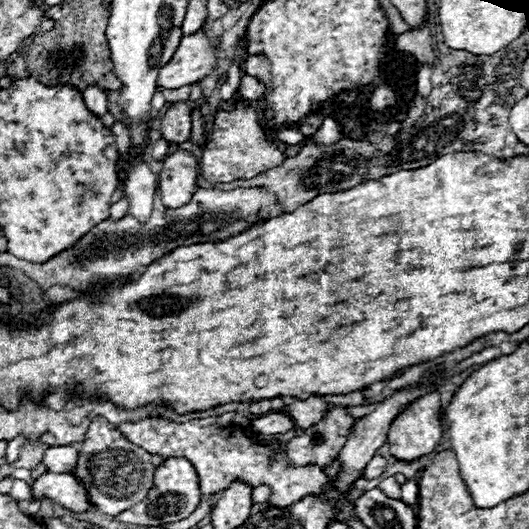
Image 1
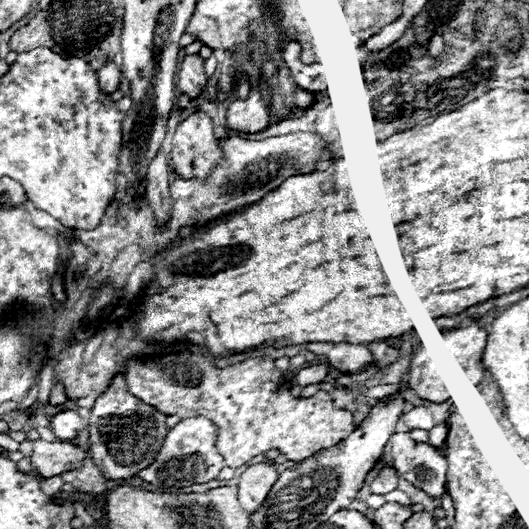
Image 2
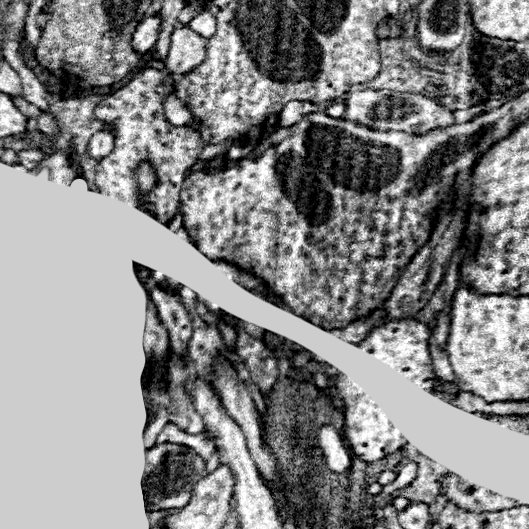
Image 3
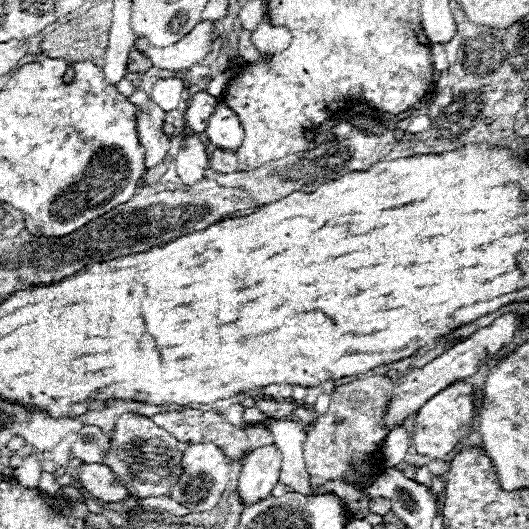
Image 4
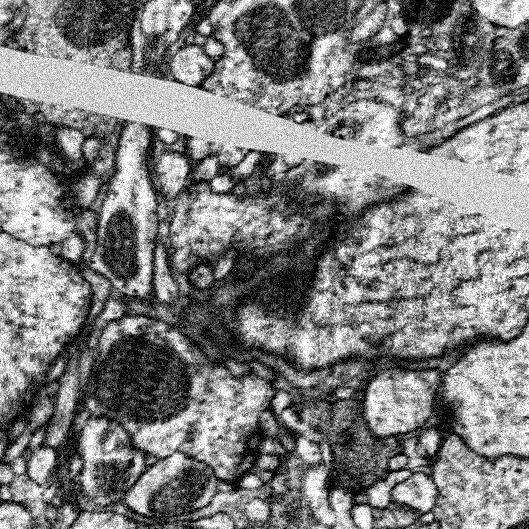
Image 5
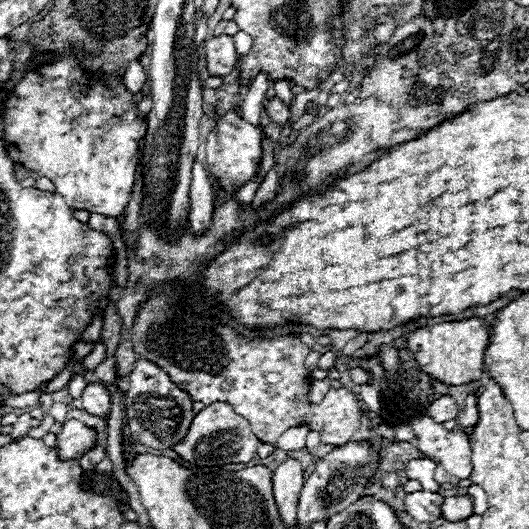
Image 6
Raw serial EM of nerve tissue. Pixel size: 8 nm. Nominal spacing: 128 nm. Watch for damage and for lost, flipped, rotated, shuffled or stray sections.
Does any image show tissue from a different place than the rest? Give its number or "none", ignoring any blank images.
none

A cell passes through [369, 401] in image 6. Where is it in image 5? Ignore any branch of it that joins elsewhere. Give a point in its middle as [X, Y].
[290, 419]

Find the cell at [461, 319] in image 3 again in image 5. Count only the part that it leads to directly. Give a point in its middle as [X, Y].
[509, 399]

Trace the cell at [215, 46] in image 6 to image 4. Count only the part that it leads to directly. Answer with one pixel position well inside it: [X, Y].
[201, 109]

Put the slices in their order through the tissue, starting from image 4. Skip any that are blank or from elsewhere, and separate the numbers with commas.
4, 1, 2, 6, 5, 3

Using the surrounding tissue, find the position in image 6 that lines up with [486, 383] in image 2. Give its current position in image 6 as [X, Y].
[493, 383]

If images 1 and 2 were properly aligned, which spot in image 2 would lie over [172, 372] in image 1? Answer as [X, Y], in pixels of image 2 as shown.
[201, 331]

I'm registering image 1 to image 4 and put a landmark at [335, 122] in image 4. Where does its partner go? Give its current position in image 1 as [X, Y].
[318, 141]

